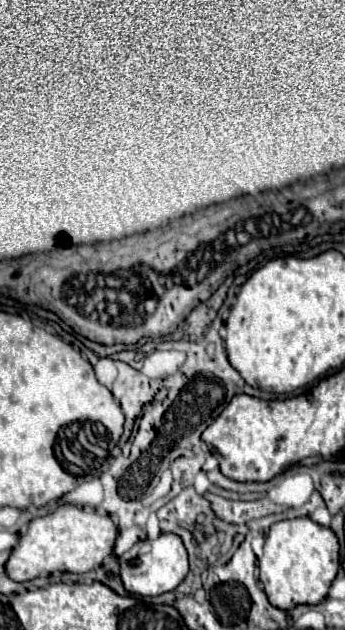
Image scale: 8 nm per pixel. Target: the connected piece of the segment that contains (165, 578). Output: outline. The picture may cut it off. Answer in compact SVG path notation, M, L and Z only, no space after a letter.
M172 533L160 535L158 539L144 539L136 543L130 551L118 557L118 561L120 561L120 577L124 583L124 589L132 595L142 595L142 597L162 595L166 591L176 589L188 573L186 549L182 545L182 539L174 537Z

